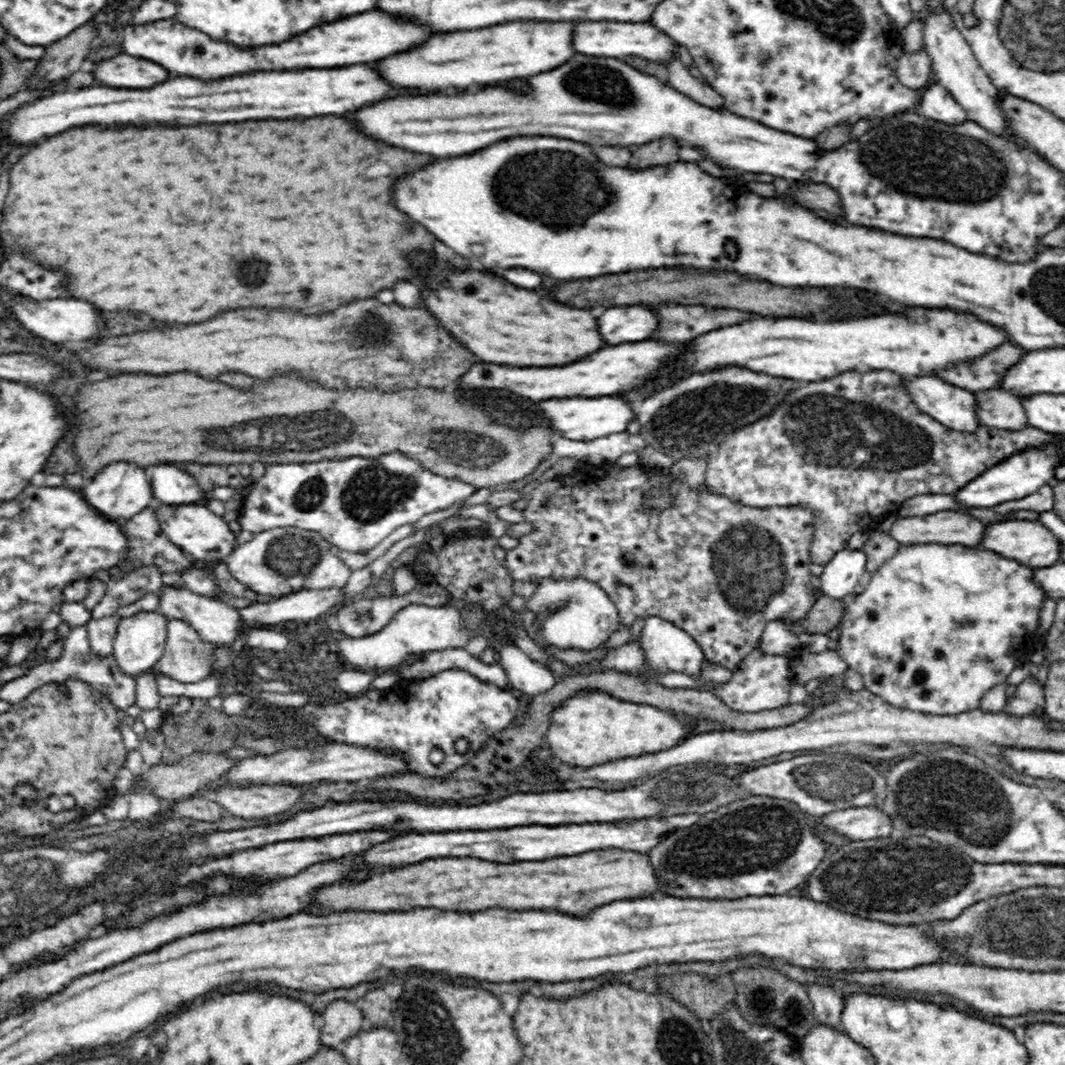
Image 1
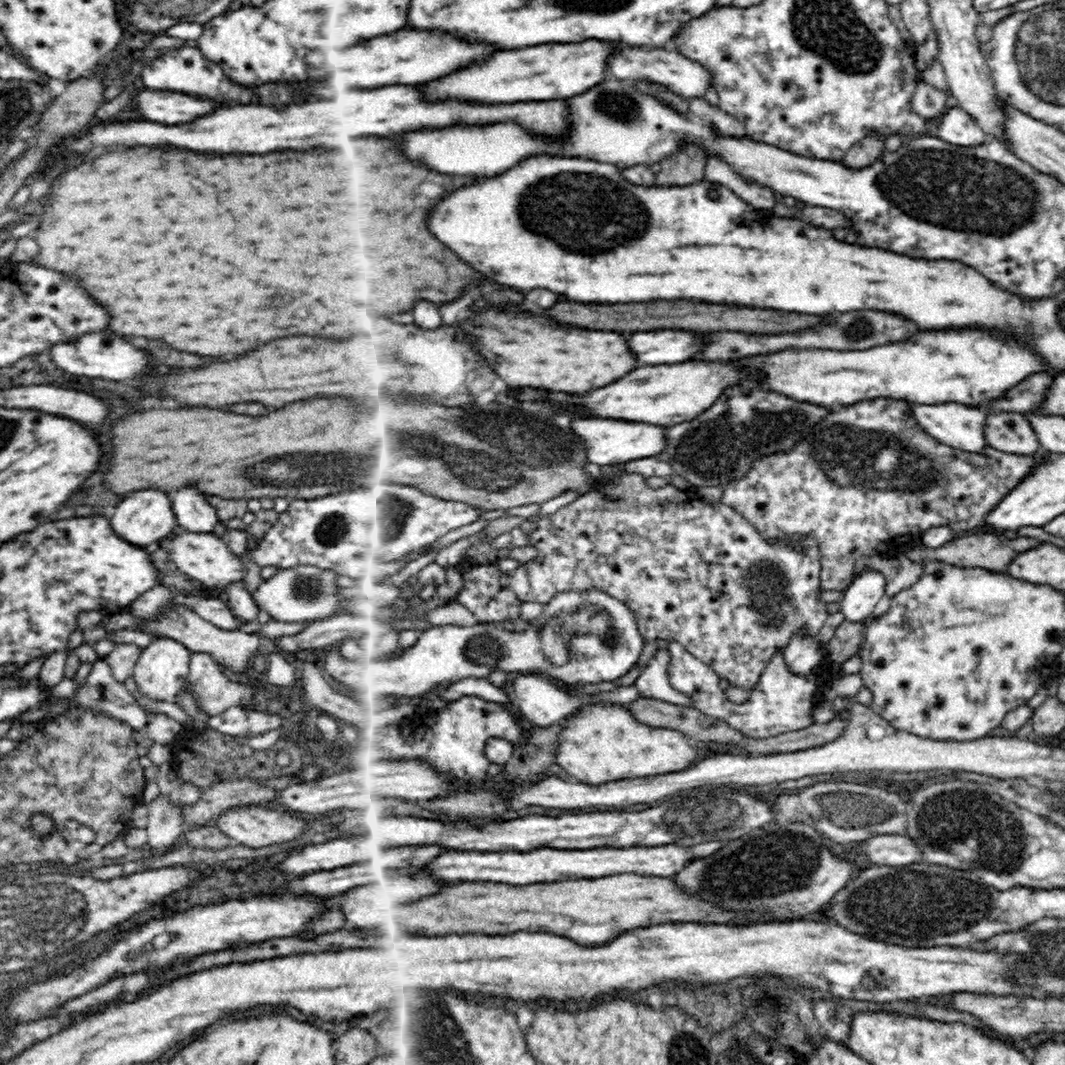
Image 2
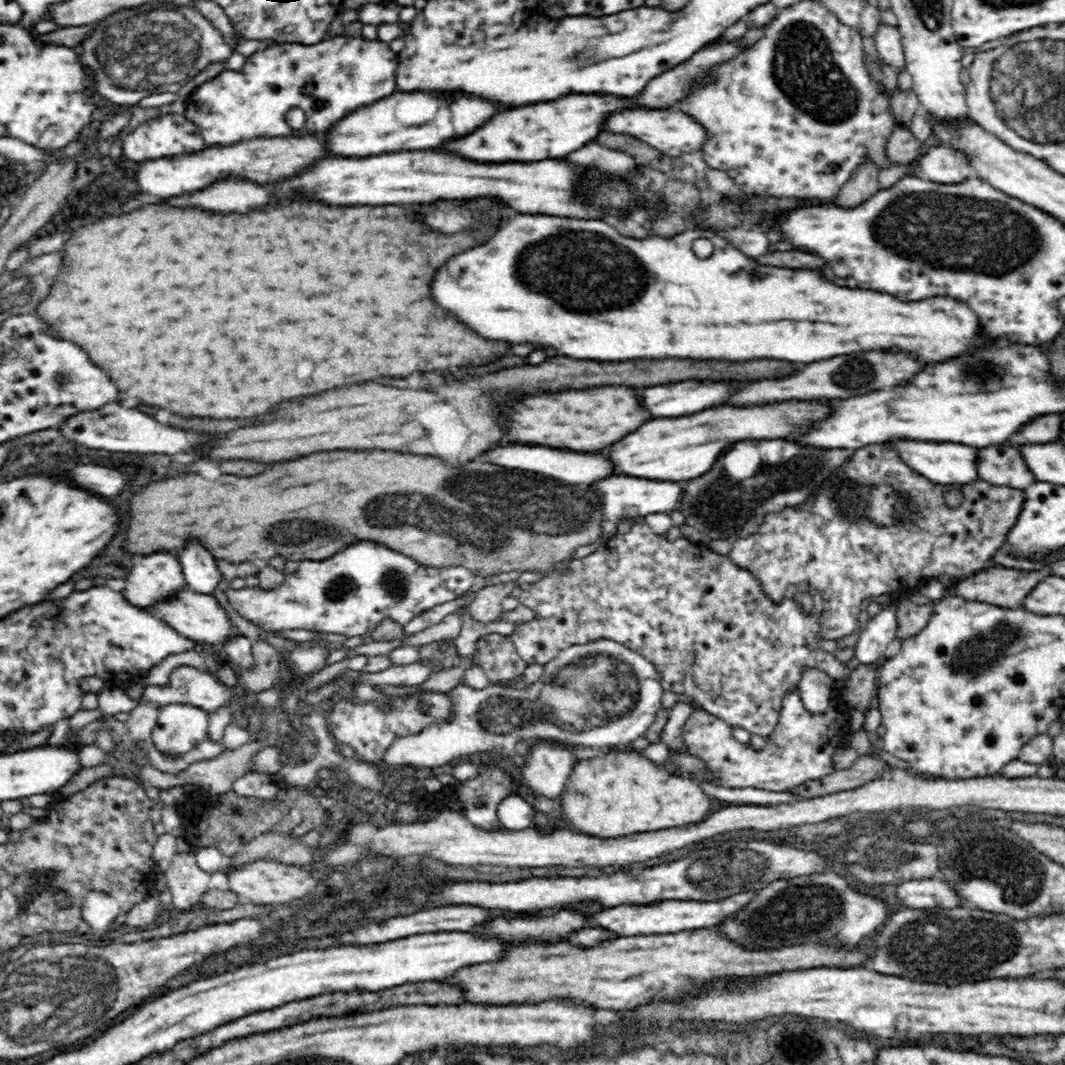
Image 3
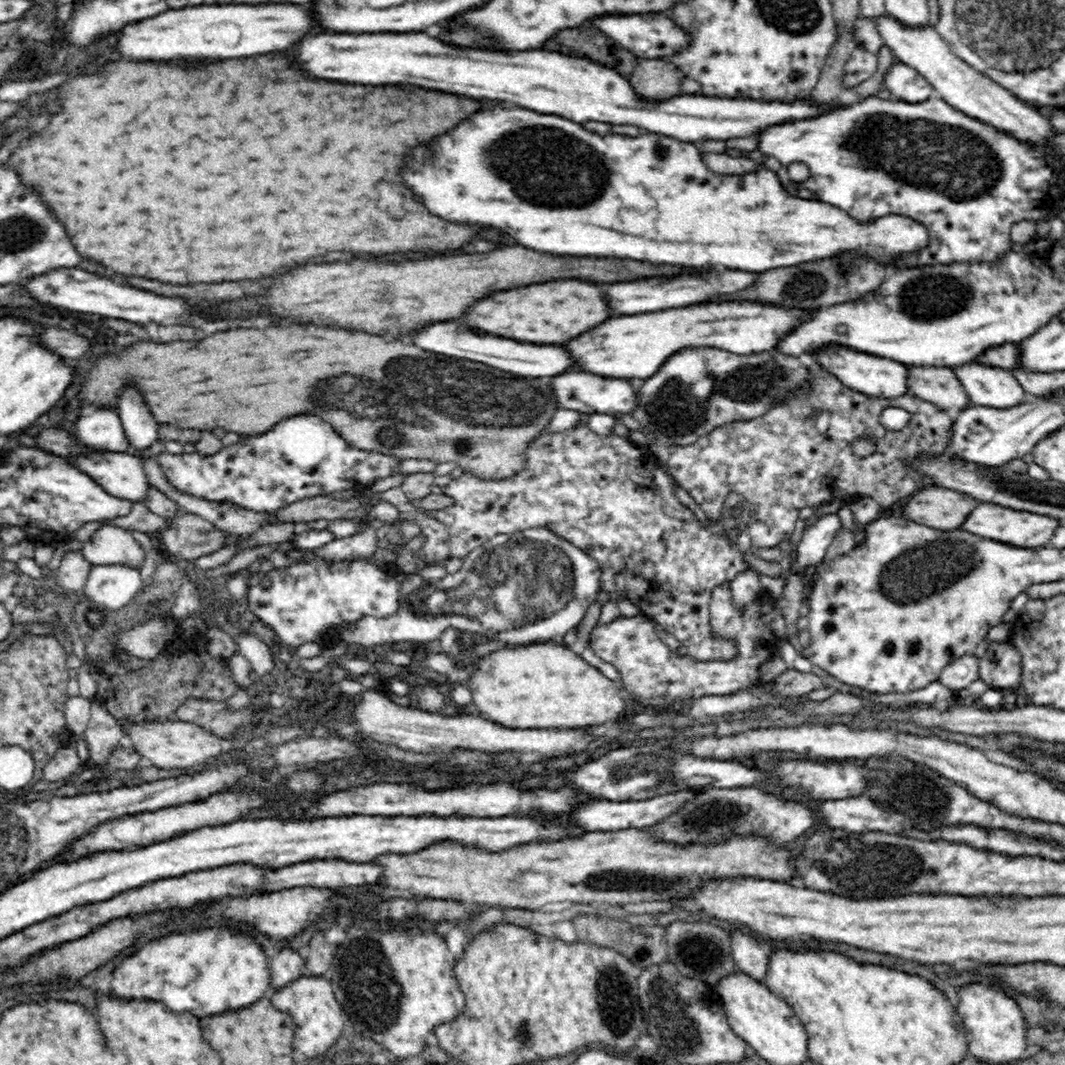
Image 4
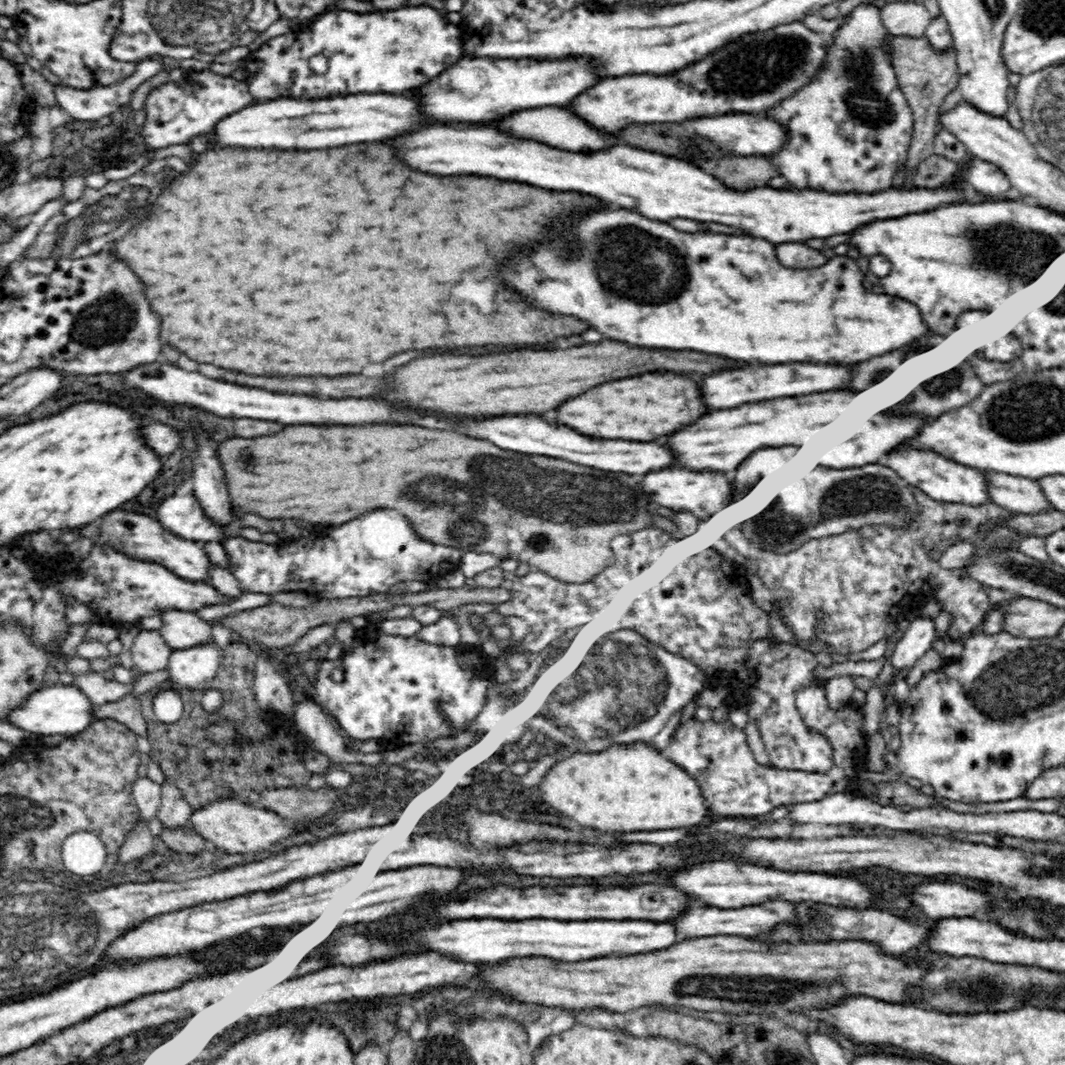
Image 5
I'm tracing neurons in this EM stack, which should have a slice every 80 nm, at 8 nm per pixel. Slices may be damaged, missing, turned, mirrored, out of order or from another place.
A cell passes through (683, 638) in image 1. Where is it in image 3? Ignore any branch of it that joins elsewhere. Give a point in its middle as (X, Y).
(801, 750)

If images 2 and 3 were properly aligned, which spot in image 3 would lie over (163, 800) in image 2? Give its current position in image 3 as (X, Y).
(183, 866)

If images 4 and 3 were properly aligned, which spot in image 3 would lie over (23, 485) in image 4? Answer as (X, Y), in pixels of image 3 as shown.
(91, 630)

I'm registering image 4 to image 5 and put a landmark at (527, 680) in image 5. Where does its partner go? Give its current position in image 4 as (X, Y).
(450, 587)

